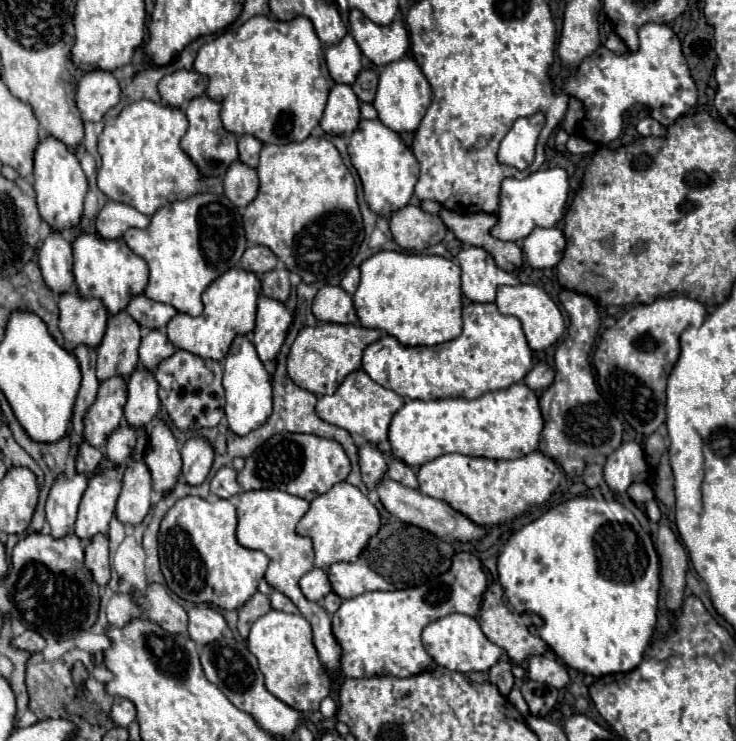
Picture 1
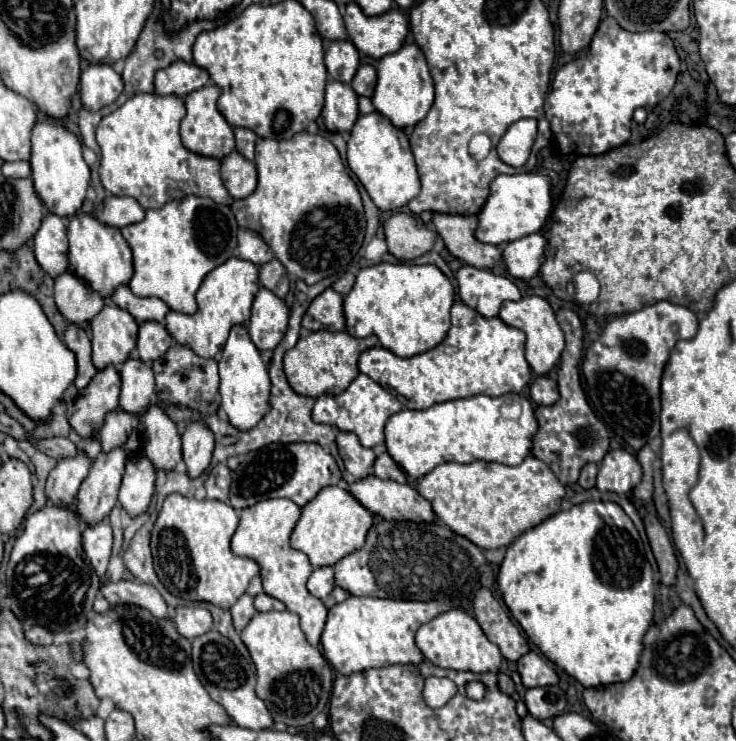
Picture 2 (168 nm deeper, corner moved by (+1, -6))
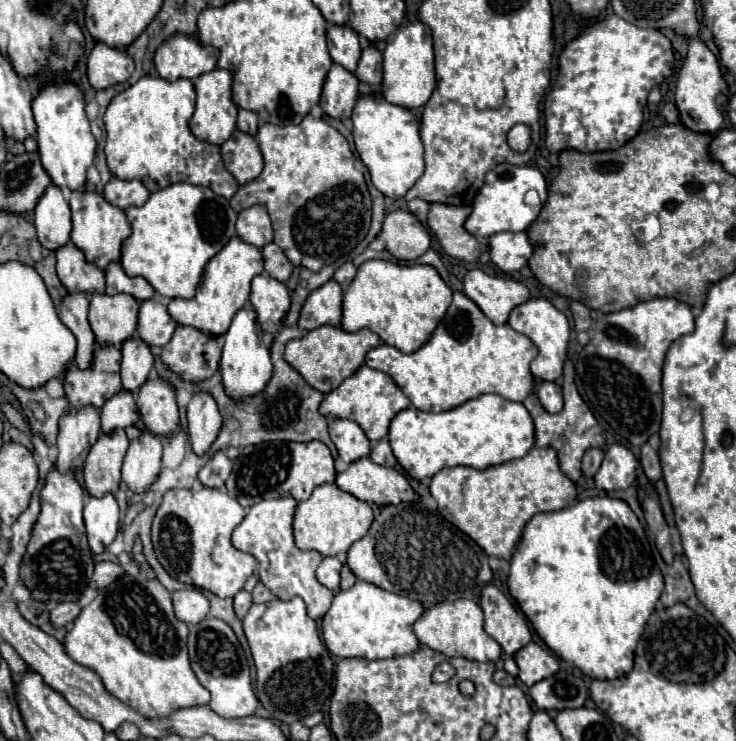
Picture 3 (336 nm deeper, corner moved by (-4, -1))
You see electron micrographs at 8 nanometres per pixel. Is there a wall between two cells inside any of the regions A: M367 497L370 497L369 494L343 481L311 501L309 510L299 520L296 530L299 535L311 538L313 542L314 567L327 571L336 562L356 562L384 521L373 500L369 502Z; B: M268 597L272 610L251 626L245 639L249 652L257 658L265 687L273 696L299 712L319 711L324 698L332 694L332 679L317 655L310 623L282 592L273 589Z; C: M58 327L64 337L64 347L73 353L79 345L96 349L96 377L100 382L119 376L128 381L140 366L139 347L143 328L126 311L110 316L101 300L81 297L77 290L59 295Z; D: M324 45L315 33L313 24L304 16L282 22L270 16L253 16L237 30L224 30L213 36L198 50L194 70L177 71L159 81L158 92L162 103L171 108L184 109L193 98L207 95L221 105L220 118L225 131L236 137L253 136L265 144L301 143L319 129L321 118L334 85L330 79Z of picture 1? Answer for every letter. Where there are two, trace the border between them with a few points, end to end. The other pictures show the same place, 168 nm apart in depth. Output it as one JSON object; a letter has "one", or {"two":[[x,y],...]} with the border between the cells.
{"A":"one","B":{"two":[[272,609],[286,611],[299,613]]},"C":{"two":[[109,315],[104,335],[97,348]]},"D":{"two":[[194,68],[208,79],[205,94]]}}

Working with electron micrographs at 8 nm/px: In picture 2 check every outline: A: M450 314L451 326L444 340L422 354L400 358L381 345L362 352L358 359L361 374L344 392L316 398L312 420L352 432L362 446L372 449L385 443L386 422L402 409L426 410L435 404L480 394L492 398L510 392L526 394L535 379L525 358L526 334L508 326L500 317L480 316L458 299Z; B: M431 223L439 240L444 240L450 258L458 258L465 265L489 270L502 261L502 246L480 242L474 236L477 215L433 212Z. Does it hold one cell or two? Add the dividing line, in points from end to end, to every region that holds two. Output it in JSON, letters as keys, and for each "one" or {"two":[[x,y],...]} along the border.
{"A":{"two":[[361,374],[365,373],[387,389],[402,404],[403,408]]},"B":"one"}

